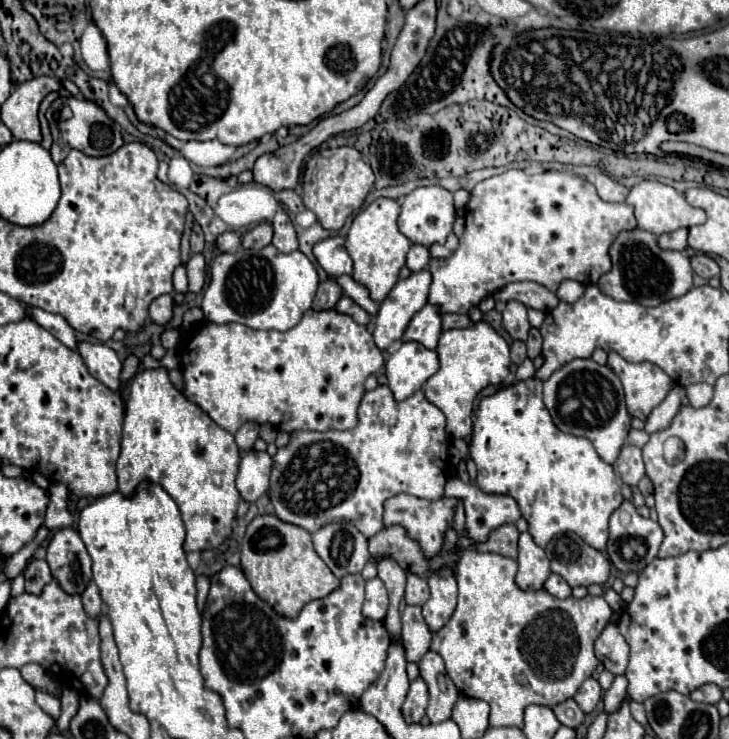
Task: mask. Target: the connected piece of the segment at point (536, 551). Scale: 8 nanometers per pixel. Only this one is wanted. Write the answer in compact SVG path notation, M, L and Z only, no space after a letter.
M528 532L520 534L518 540L518 574L516 584L520 590L540 590L550 574L550 562L540 546L534 544Z

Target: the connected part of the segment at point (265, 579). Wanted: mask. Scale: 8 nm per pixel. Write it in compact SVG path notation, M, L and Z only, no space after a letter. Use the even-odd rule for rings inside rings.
M274 514L256 516L248 524L242 542L242 572L252 584L252 590L280 616L288 618L296 618L304 604L320 600L340 588L340 580L314 552L310 534L300 526L282 522Z

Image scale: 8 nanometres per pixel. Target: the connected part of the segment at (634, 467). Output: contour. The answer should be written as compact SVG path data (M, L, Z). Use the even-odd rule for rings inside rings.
M624 446L618 460L612 466L614 466L614 472L622 478L624 484L636 486L638 480L644 476L642 450L638 446Z

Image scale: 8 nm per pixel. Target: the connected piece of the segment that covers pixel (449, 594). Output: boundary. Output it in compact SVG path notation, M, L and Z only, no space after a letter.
M442 568L432 574L430 580L430 600L422 606L422 614L432 632L440 630L456 608L456 574L452 568Z

